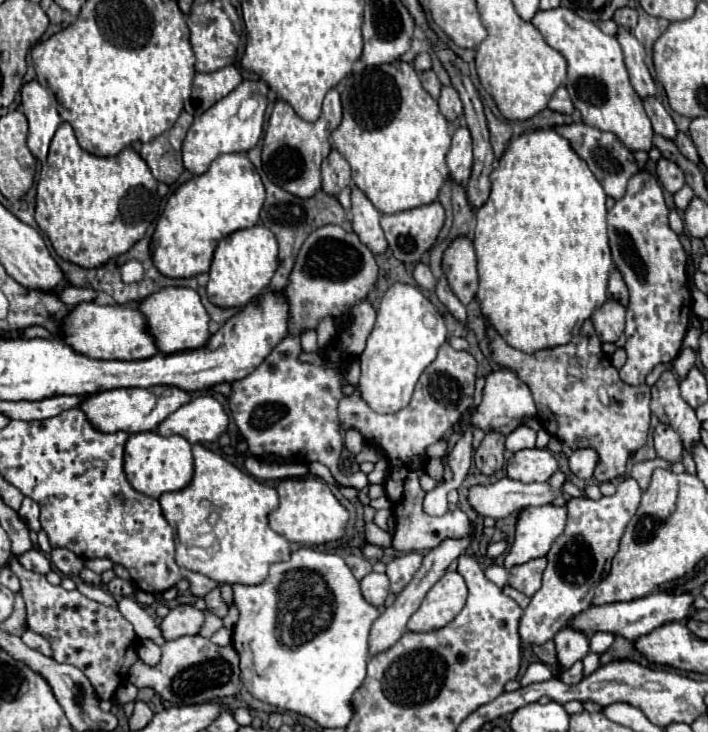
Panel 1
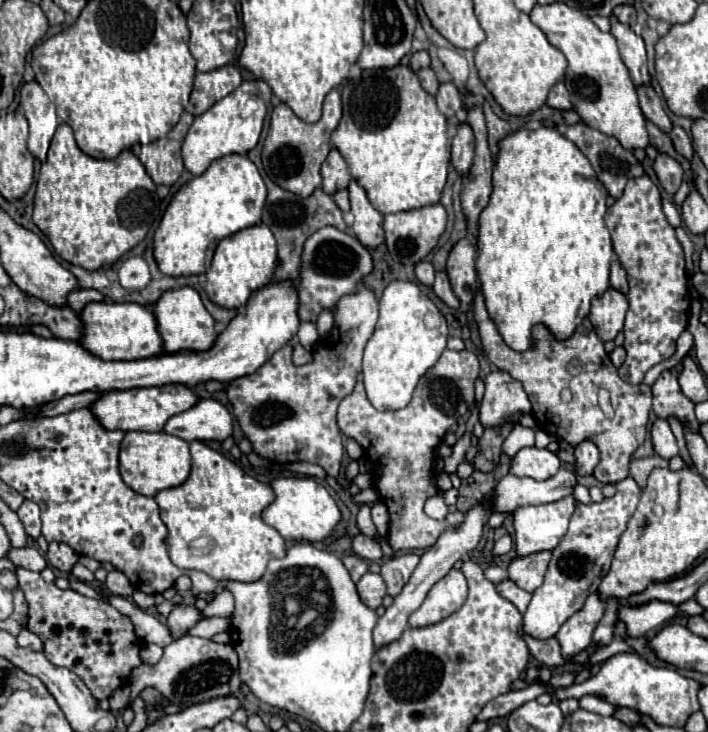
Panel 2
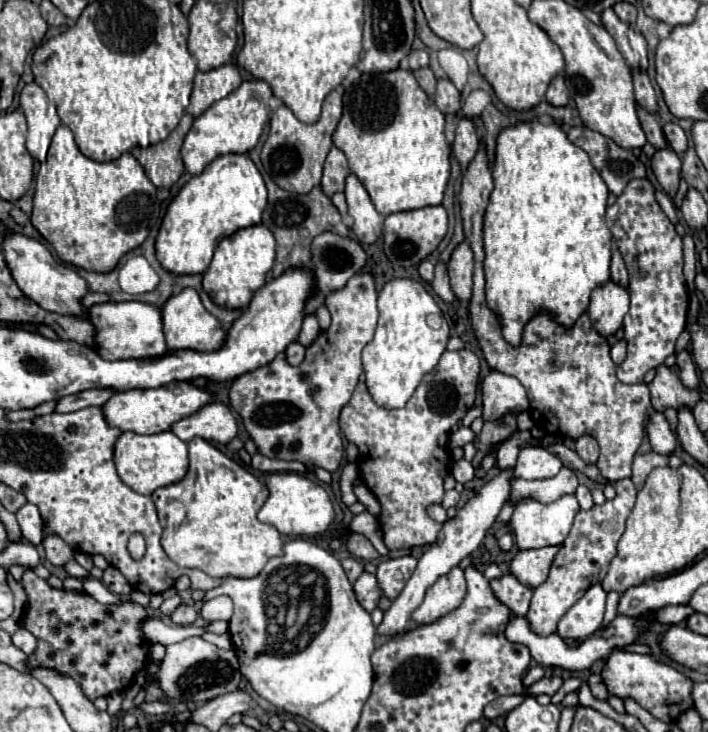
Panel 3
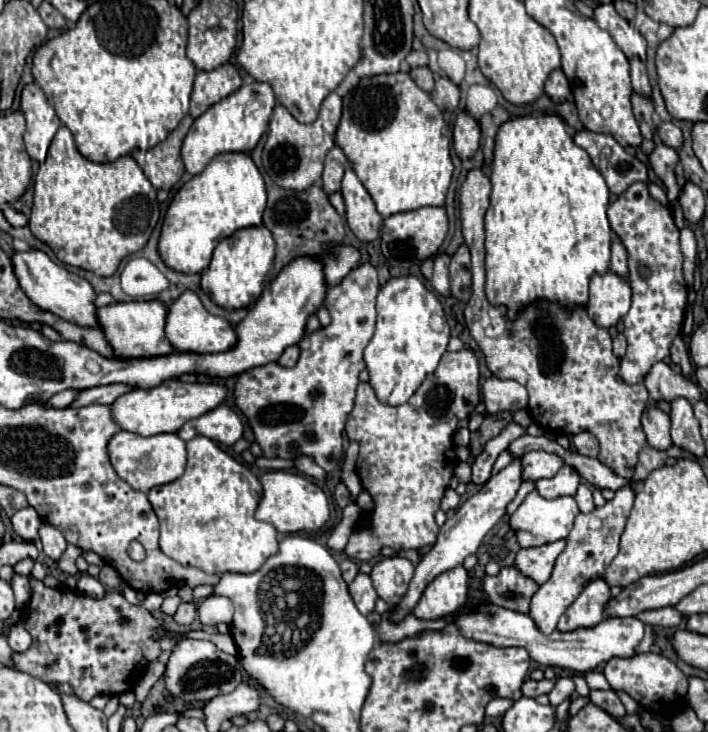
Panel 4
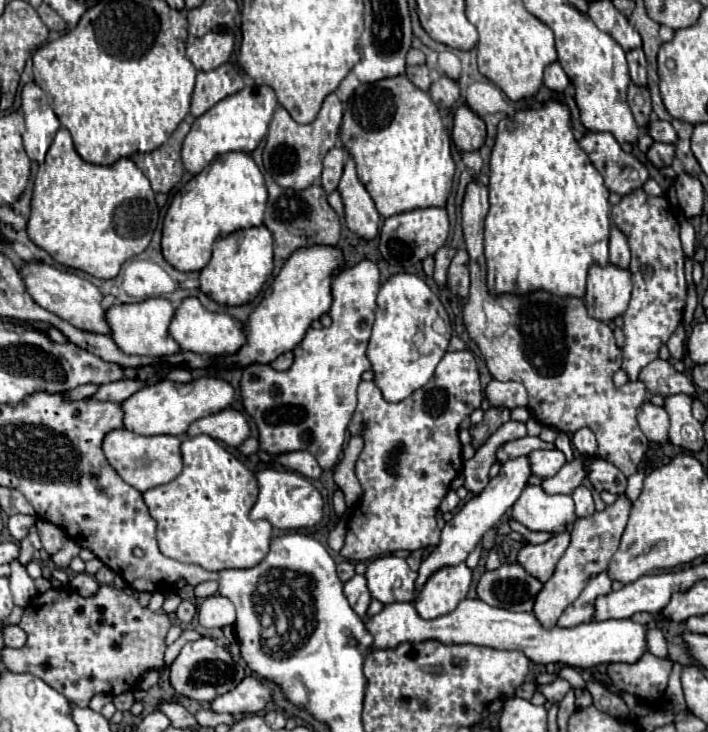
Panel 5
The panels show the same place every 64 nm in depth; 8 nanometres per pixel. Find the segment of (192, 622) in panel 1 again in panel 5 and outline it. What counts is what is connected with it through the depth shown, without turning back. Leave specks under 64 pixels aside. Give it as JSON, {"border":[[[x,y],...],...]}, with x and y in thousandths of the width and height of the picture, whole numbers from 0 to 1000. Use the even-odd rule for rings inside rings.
{"border":[[[257,820],[257,825],[254,825],[251,833],[249,833],[249,842],[251,842],[254,850],[266,852],[266,850],[271,850],[274,842],[277,842],[277,828],[274,828],[271,822],[266,822],[266,820]]]}

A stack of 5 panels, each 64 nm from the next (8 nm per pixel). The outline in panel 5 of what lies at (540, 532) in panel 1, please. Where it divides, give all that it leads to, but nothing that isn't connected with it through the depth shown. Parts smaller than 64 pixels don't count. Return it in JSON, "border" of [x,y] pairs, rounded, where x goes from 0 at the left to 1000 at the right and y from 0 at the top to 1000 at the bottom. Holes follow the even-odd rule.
{"border":[[[746,664],[723,691],[723,710],[754,727],[794,730],[814,710],[808,678],[774,678],[763,664]]]}

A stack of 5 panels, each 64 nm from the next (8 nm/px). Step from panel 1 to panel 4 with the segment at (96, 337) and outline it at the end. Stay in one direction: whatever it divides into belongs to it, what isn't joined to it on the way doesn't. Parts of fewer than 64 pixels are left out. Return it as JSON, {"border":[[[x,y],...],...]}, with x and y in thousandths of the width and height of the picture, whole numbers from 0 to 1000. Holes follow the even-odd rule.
{"border":[[[223,410],[212,413],[161,413],[153,418],[138,421],[138,443],[147,454],[147,462],[161,473],[161,484],[167,489],[215,489],[215,486],[234,486],[246,475],[232,459],[234,443],[234,418]]]}

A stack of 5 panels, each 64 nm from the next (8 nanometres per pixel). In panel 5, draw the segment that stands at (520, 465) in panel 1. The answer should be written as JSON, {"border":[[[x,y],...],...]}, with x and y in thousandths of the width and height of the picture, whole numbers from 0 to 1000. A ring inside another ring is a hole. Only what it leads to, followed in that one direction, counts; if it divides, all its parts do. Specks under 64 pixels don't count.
{"border":[[[751,615],[746,620],[746,628],[749,628],[749,645],[760,653],[782,650],[799,634],[799,626],[791,615]]]}

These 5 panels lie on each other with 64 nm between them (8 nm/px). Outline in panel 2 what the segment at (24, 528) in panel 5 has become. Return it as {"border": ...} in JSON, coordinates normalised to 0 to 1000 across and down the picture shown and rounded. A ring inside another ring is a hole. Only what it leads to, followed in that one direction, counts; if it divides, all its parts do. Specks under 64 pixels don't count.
{"border":[[[34,683],[34,689],[25,697],[25,705],[28,705],[40,732],[51,738],[56,732],[56,694],[48,686]]]}

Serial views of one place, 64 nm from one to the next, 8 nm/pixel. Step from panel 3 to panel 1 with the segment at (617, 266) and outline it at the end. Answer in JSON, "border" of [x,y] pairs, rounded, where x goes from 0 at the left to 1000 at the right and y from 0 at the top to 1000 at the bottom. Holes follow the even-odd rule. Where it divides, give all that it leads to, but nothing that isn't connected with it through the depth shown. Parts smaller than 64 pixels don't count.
{"border":[[[867,366],[864,374],[862,374],[859,402],[862,402],[862,407],[867,407],[867,410],[879,413],[881,418],[887,418],[887,393],[884,393],[884,388],[881,388],[881,383],[879,383],[879,374],[876,374],[870,366]]]}

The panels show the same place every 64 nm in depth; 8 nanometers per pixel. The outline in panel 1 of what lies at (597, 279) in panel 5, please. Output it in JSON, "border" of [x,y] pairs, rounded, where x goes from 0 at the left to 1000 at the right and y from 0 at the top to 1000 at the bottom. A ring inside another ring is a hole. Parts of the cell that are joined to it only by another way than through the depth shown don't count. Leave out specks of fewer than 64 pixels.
{"border":[[[864,407],[836,429],[842,456],[850,467],[870,467],[876,462],[881,454],[881,429],[884,421]]]}

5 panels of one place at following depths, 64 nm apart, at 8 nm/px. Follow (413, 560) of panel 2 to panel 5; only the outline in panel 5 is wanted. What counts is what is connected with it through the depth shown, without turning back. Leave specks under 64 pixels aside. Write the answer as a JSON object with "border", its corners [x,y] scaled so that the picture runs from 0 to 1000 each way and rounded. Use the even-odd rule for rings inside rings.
{"border":[[[562,760],[531,762],[528,768],[520,770],[517,790],[525,817],[537,820],[540,825],[585,820],[588,781],[579,779],[571,762]]]}

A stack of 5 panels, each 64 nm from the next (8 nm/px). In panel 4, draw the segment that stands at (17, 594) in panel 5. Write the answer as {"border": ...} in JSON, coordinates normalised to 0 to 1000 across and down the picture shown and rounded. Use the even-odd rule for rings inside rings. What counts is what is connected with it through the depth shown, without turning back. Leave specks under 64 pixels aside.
{"border":[[[20,784],[17,806],[20,806],[20,814],[23,814],[25,831],[34,828],[34,825],[42,820],[42,795],[40,795],[40,787],[25,787],[25,784]]]}

